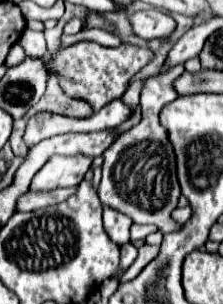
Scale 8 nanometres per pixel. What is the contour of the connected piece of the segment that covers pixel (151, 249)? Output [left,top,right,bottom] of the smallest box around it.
[122,245,160,283]

